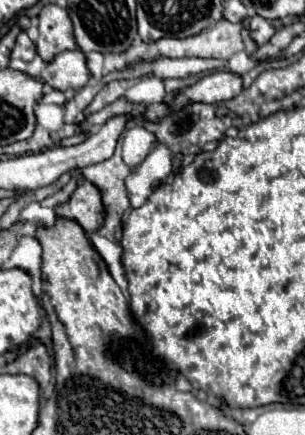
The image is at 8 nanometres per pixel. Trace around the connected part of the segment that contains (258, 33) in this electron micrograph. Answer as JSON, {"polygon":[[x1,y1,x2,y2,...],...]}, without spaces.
{"polygon":[[253,16,249,28,251,28,251,34,253,34,253,38,255,38,255,42,257,42,259,46,265,44,265,42,269,42,269,38,271,38,271,36,275,34,275,30,277,30,271,20,265,20,265,18,261,18,261,16]]}

